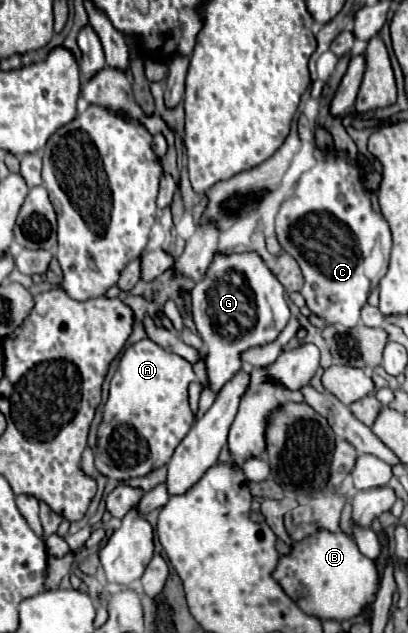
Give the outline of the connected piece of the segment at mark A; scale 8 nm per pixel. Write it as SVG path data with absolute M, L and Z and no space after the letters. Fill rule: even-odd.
M143 338L129 348L123 350L119 368L111 378L109 386L109 398L103 408L103 420L97 430L97 446L95 446L95 468L109 480L131 480L139 476L147 476L155 468L161 468L169 462L173 450L177 444L185 438L193 424L193 412L189 408L189 394L187 388L195 380L193 366L169 352L163 350L159 344L155 344L151 338Z

